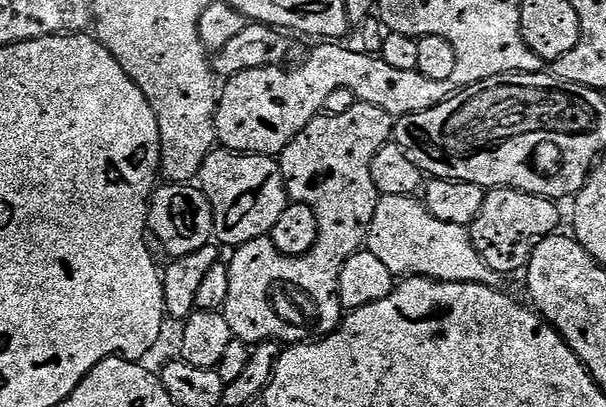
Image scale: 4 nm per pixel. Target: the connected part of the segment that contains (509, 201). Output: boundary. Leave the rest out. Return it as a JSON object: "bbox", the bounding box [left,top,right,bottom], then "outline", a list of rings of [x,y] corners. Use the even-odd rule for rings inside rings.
{"bbox":[471,188,557,272],"outline":[[[494,188],[486,191],[485,201],[471,225],[475,250],[481,255],[486,269],[509,272],[513,260],[528,257],[533,248],[554,235],[557,228],[557,208],[547,196],[532,196],[515,188]]]}

